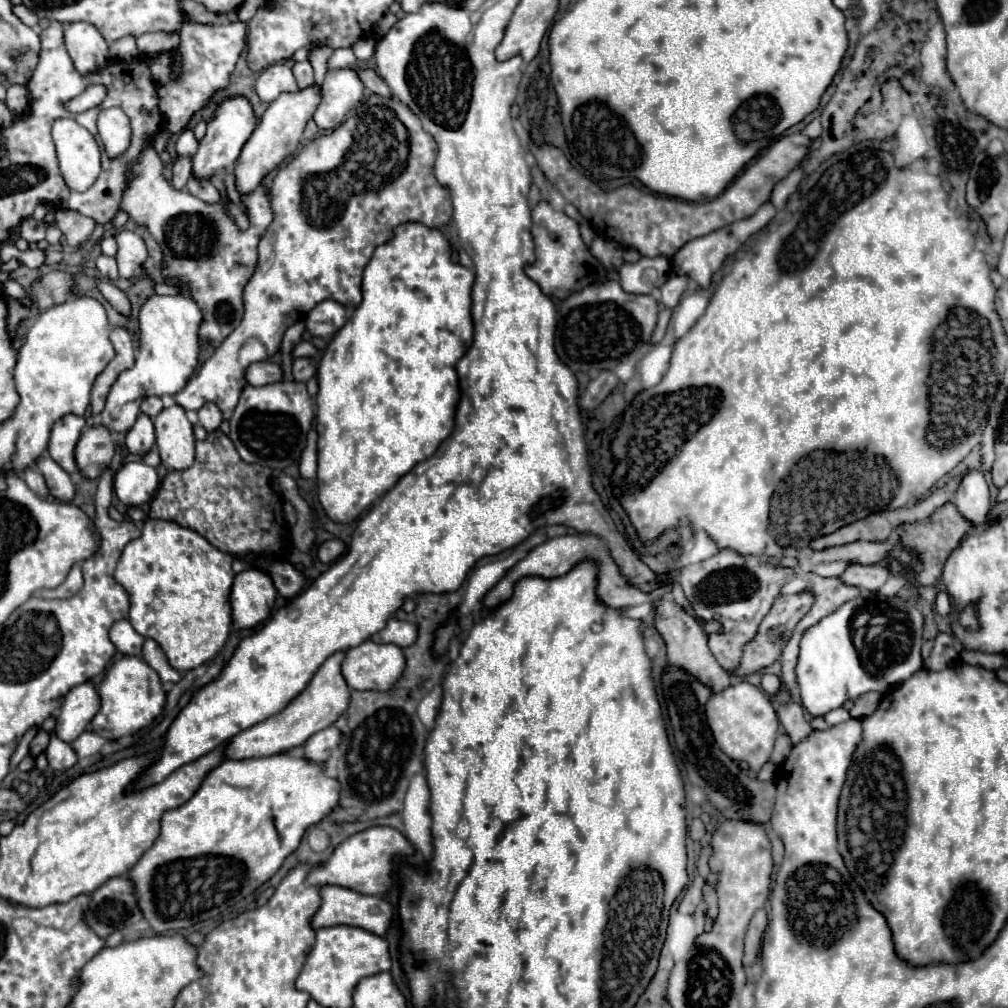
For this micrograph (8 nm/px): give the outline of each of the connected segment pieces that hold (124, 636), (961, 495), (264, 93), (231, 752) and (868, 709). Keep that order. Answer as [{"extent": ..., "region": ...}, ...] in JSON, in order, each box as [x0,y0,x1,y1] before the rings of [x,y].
[{"extent":[110,620,144,656],"region":[[[118,620],[110,630],[110,640],[118,652],[128,656],[142,656],[144,636],[140,636],[128,620]]]},{"extent":[952,470,990,528],"region":[[[966,470],[966,476],[962,478],[962,484],[958,492],[952,498],[958,512],[974,526],[982,528],[986,522],[986,516],[990,514],[990,492],[988,484],[978,470]]]},{"extent":[256,62,298,102],"region":[[[278,62],[260,72],[256,82],[256,92],[262,102],[272,102],[274,98],[278,98],[278,94],[290,90],[298,90],[298,84],[288,64]]]},{"extent":[224,652,350,760],"region":[[[344,652],[332,654],[312,676],[308,686],[294,700],[290,700],[280,712],[272,714],[264,722],[258,722],[252,728],[242,730],[234,738],[230,738],[224,748],[226,758],[248,760],[248,758],[266,758],[266,756],[282,754],[282,752],[288,752],[290,748],[302,746],[312,734],[332,726],[334,720],[346,712],[348,700],[350,700],[350,688],[346,686],[340,672],[342,658],[344,658]]]},{"extent":[850,692,880,718],"region":[[[868,692],[864,694],[862,698],[858,698],[854,702],[854,708],[850,710],[852,718],[864,718],[868,714],[872,714],[876,708],[878,708],[878,702],[880,702],[880,694],[878,692]]]}]

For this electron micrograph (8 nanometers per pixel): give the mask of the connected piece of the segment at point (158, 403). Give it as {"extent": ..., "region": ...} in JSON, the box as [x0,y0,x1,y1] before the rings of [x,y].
{"extent":[140,396,162,418],"region":[[[150,396],[150,398],[144,398],[142,400],[142,406],[140,406],[140,410],[146,414],[146,416],[150,416],[150,418],[154,418],[160,410],[162,410],[162,400],[160,398],[154,398],[154,396]]]}

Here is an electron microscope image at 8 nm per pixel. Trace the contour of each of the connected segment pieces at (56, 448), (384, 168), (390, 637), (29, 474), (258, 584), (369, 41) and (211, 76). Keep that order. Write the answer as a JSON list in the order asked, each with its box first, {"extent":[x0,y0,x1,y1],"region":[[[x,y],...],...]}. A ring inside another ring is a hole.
[{"extent":[48,414,84,474],"region":[[[68,414],[64,418],[60,418],[54,426],[52,426],[52,436],[50,436],[50,444],[48,444],[48,454],[52,456],[54,462],[58,462],[68,474],[78,470],[76,458],[74,458],[74,450],[78,444],[78,438],[82,434],[84,428],[84,418]]]},{"extent":[174,94,452,420],"region":[[[370,94],[368,100],[366,100],[366,110],[356,108],[352,112],[352,116],[340,124],[336,130],[332,130],[330,134],[322,134],[318,138],[314,138],[310,144],[306,144],[286,166],[282,166],[272,182],[272,188],[270,188],[270,196],[272,196],[272,212],[274,212],[274,220],[272,224],[268,226],[268,230],[264,232],[264,236],[260,238],[260,244],[258,244],[258,252],[260,252],[260,260],[258,260],[258,266],[256,266],[256,272],[254,276],[250,278],[250,282],[246,284],[246,296],[244,296],[244,316],[242,316],[242,322],[232,330],[232,334],[214,350],[214,354],[202,364],[200,372],[196,376],[192,376],[188,380],[188,384],[184,386],[182,392],[178,392],[174,398],[180,406],[184,406],[186,410],[198,410],[202,408],[204,404],[208,402],[214,402],[218,404],[218,408],[222,410],[224,418],[228,420],[230,414],[234,412],[234,406],[238,404],[238,398],[240,398],[240,392],[242,388],[248,384],[246,382],[246,368],[254,362],[260,362],[260,360],[268,360],[270,356],[274,356],[278,350],[280,350],[280,342],[282,342],[282,334],[288,326],[292,326],[296,320],[300,320],[304,314],[308,314],[314,304],[322,302],[322,300],[336,300],[340,302],[342,306],[346,308],[356,308],[360,302],[362,302],[362,274],[364,274],[364,268],[368,266],[374,250],[380,246],[380,244],[386,244],[394,238],[394,230],[406,222],[420,222],[428,228],[436,228],[436,230],[444,230],[450,222],[452,222],[452,204],[450,204],[450,196],[448,196],[448,190],[444,190],[438,180],[434,178],[434,160],[436,160],[436,142],[434,138],[422,128],[422,122],[420,118],[406,106],[402,104],[400,100],[394,100],[394,98],[384,98],[384,96],[376,96],[376,94]]]},{"extent":[372,618,416,648],"region":[[[390,618],[386,628],[380,630],[378,634],[374,634],[372,640],[374,642],[390,642],[390,644],[396,644],[400,648],[406,648],[416,640],[416,626],[412,622],[406,622],[406,620],[402,622],[402,620]]]},{"extent":[24,468,48,498],"region":[[[26,468],[24,470],[24,482],[30,486],[32,492],[36,492],[42,498],[48,498],[48,486],[46,486],[46,480],[38,468]]]},{"extent":[230,568,276,628],"region":[[[250,568],[236,574],[230,594],[234,624],[238,628],[254,628],[264,622],[274,608],[276,596],[274,582],[266,572]]]},{"extent":[352,38,376,62],"region":[[[360,38],[360,40],[352,46],[352,50],[354,50],[354,54],[356,54],[358,60],[366,62],[366,60],[374,54],[374,46],[376,46],[374,38]]]},{"extent":[148,22,248,132],"region":[[[184,22],[180,28],[180,44],[172,50],[154,54],[148,62],[152,82],[156,84],[158,106],[162,116],[166,118],[168,132],[180,132],[188,126],[192,114],[200,110],[208,98],[228,86],[230,72],[234,70],[240,54],[246,48],[246,34],[248,28],[244,22],[230,22],[224,26],[214,24],[200,24],[200,22]],[[178,56],[178,76],[172,78],[172,70],[176,66]]]}]

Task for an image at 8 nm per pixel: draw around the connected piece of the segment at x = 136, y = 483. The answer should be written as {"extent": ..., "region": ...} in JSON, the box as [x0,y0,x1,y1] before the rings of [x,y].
{"extent":[114,462,160,506],"region":[[[128,462],[114,476],[114,492],[126,506],[142,506],[156,494],[160,478],[144,462]]]}

